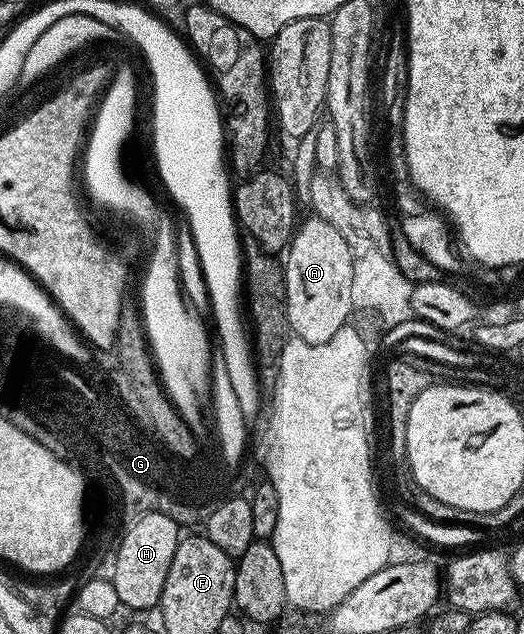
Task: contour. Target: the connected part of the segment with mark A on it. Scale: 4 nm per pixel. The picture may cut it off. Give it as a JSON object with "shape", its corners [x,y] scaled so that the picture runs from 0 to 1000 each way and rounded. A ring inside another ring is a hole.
{"shape":[[[590,341],[569,355],[555,379],[548,407],[540,410],[544,508],[569,538],[603,546],[632,536],[676,494],[674,397],[660,372],[645,368],[626,347],[603,341]]]}

